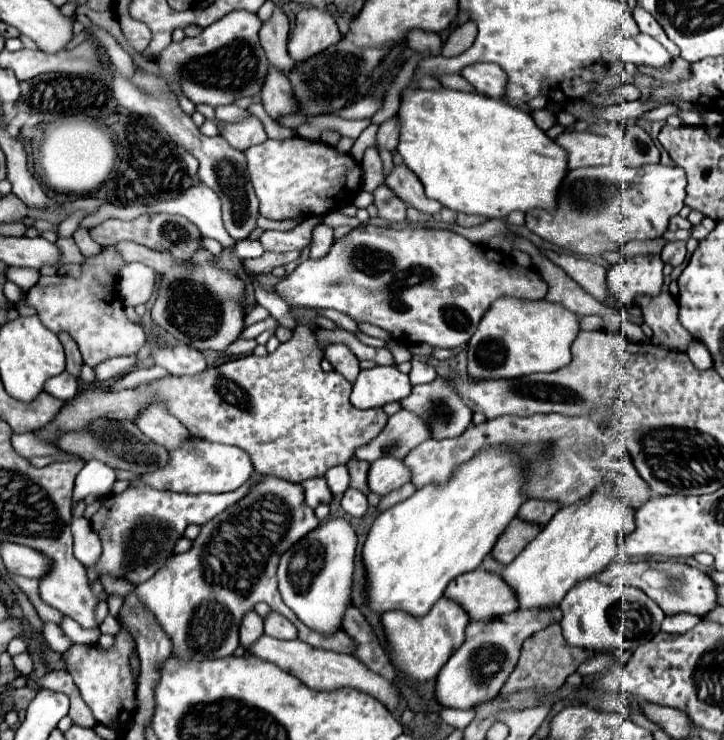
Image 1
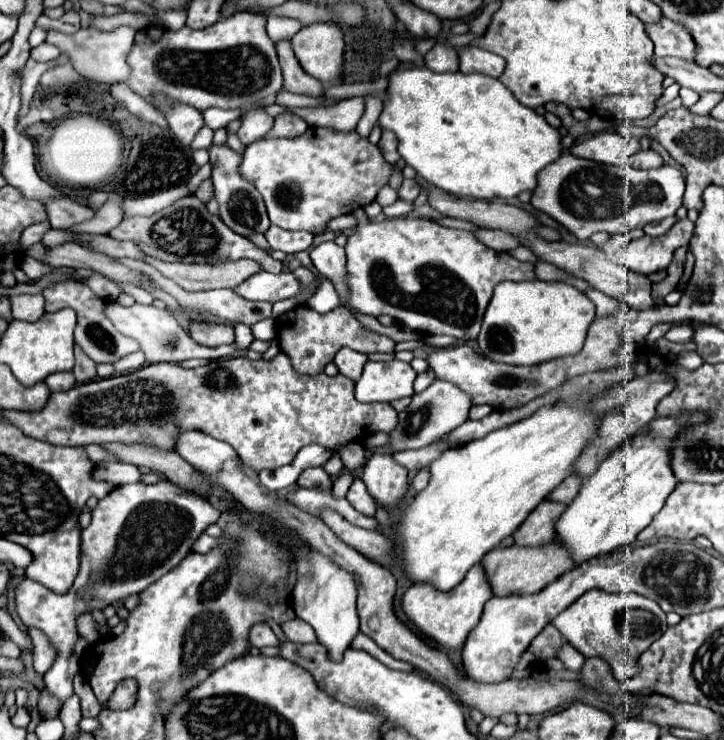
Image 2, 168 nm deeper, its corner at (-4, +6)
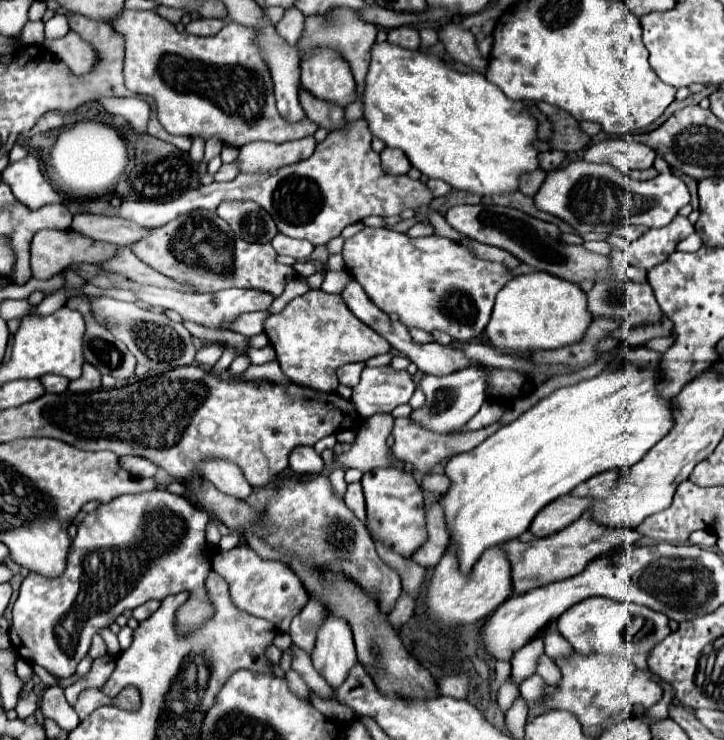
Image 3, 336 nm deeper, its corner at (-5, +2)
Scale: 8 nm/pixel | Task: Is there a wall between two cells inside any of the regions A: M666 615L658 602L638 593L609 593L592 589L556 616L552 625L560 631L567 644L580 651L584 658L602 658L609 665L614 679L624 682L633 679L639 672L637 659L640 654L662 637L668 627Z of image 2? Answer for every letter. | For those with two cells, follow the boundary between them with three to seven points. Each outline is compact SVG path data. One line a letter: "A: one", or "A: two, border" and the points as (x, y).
A: one

